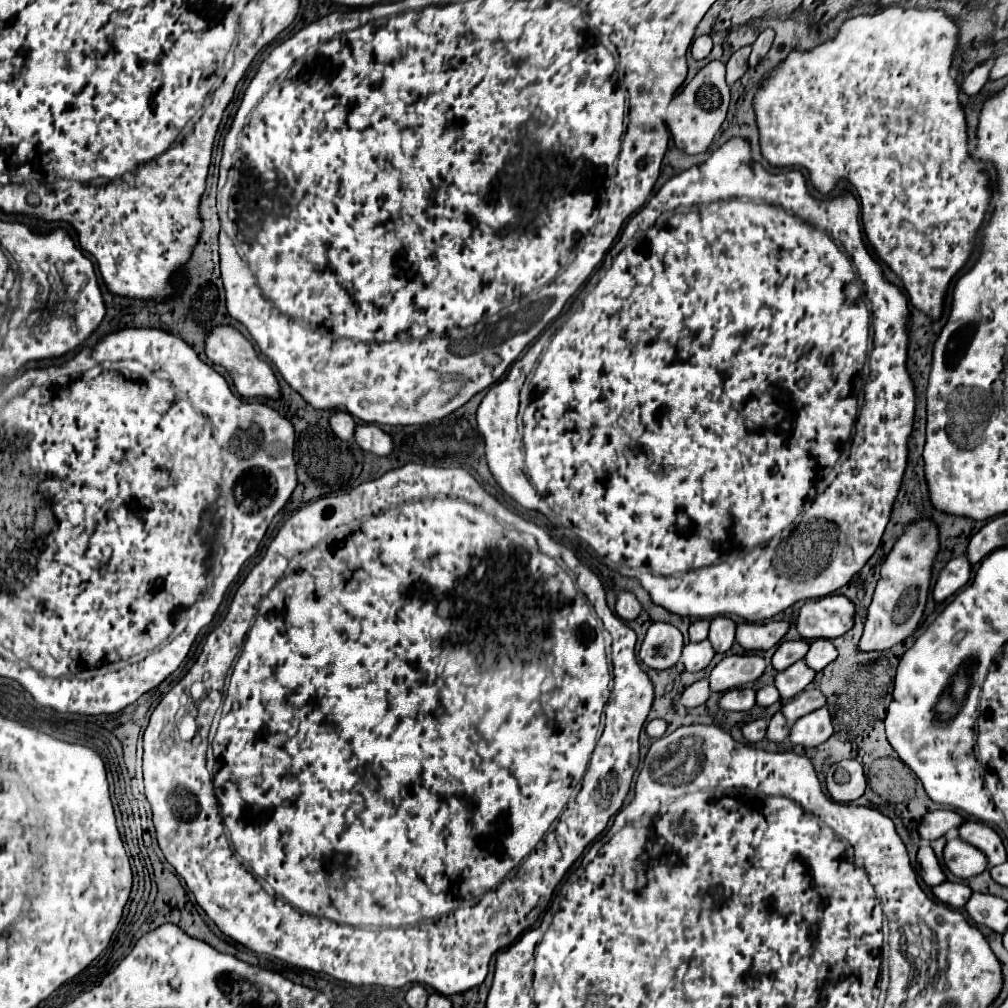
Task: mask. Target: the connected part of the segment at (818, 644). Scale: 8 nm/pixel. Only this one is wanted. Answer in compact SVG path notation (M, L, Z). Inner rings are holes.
M814 640L812 644L810 644L810 650L808 650L808 654L804 656L804 662L812 668L812 670L816 670L816 672L820 672L824 666L828 666L834 658L836 658L836 648L832 646L832 642L830 640Z

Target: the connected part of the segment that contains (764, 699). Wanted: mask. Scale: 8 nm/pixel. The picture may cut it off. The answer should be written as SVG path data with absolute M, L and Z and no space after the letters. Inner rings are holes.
M762 686L758 690L758 696L756 696L756 704L758 706L770 706L776 700L780 700L780 694L778 694L778 690L774 686Z

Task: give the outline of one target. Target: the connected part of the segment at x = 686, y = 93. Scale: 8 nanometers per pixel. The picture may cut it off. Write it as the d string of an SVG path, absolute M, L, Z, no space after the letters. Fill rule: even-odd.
M716 60L708 62L668 104L666 124L674 136L674 144L686 154L700 154L708 150L708 146L712 144L716 132L720 130L726 118L726 110L730 102L730 88L724 80L724 74L726 74L726 68L722 62L716 62Z

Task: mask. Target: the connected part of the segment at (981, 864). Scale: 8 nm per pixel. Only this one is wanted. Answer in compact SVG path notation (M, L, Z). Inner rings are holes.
M954 838L944 848L944 860L950 872L958 878L972 878L974 874L982 874L988 868L986 856L972 844Z

